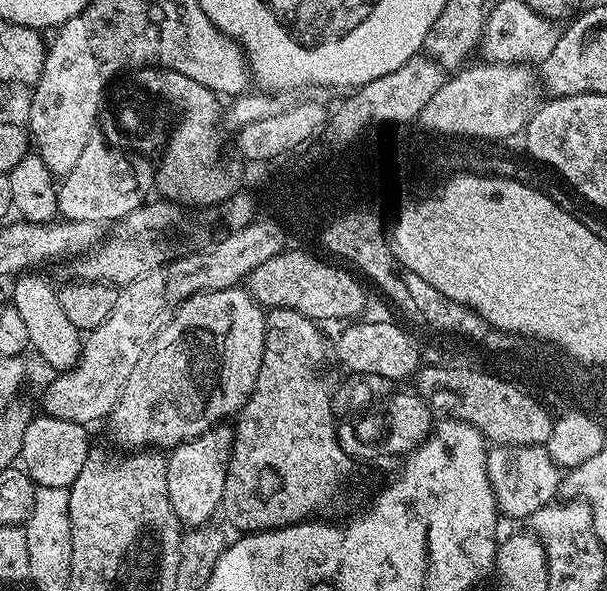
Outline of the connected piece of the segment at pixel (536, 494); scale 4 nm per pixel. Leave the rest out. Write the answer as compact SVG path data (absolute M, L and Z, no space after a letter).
M494 445L486 453L486 472L490 478L490 488L494 500L498 502L498 511L503 516L529 520L536 509L546 506L559 494L564 475L545 446L535 445Z

